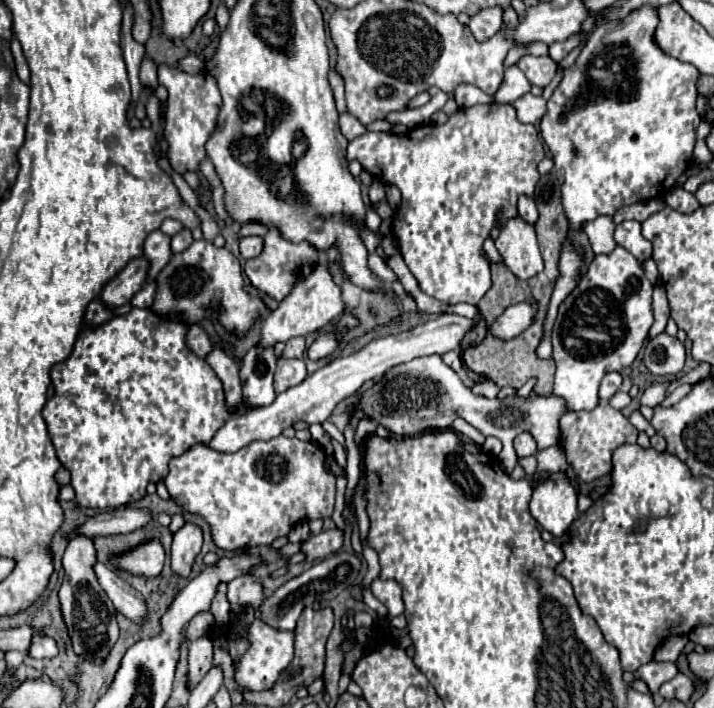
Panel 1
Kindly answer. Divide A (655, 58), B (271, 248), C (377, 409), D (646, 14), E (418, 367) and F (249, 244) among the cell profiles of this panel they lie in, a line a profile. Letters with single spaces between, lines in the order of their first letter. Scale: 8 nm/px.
A D
B
C E
F

